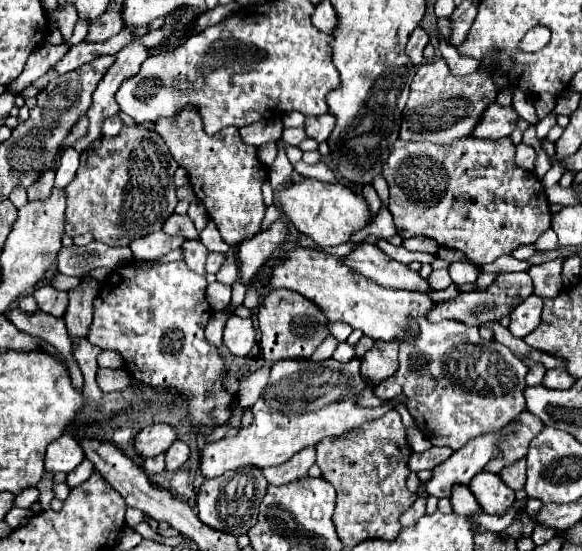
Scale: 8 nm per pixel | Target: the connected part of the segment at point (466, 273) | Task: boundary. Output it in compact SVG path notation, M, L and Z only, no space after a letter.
M453 262L449 266L449 274L451 274L453 282L459 284L459 286L477 280L477 268L471 266L471 264L463 264L463 262Z

